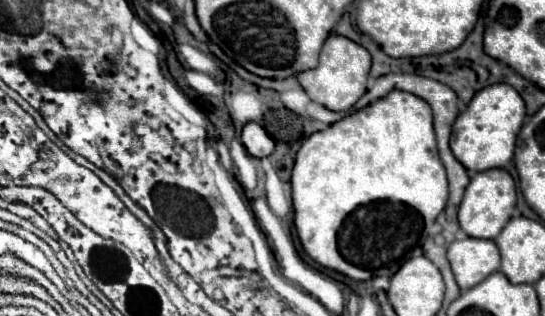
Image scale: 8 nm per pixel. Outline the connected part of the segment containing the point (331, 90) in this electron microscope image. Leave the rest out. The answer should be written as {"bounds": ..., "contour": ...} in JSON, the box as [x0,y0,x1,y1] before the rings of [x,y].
{"bounds":[297,36,371,112],"contour":[[[329,36],[327,42],[323,44],[321,56],[319,56],[319,66],[315,70],[307,70],[305,74],[297,74],[299,84],[305,88],[309,98],[327,110],[335,112],[345,112],[355,106],[355,102],[365,94],[365,84],[371,68],[371,56],[369,52],[355,44],[353,40],[345,36]]]}

